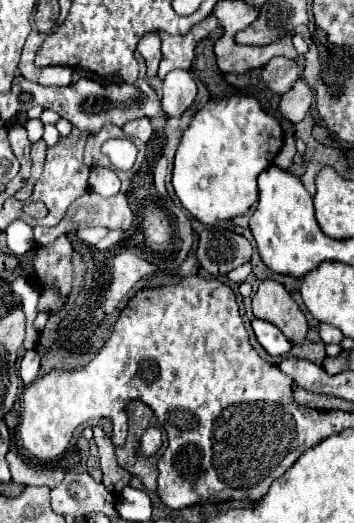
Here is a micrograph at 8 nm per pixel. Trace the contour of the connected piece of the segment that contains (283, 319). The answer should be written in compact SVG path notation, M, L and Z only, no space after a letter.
M266 279L258 285L258 291L252 299L254 317L274 323L292 339L294 345L300 345L306 339L308 323L302 309L290 297L282 283Z

